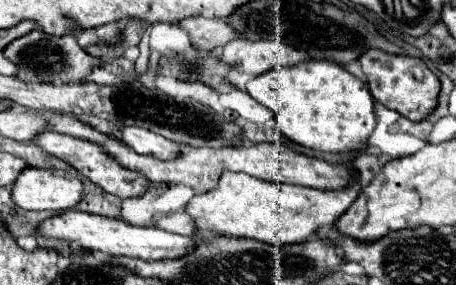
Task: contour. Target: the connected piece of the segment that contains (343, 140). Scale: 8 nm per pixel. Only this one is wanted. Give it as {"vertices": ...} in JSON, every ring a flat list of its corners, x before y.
{"vertices":[[308,58,294,66,272,68,246,82,246,92,262,106,270,108,282,136,320,152,360,150,366,146,376,118,372,94,360,78,332,60]]}

